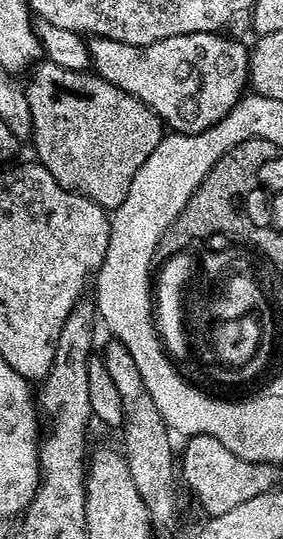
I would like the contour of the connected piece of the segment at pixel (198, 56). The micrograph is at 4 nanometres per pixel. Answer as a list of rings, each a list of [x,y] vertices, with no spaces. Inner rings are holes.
[[[221,31],[171,35],[171,39],[138,46],[95,37],[88,47],[96,76],[139,98],[172,132],[202,133],[241,102],[250,84],[250,46],[225,35]]]

